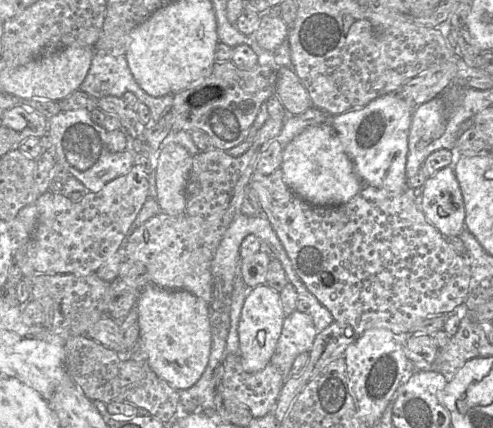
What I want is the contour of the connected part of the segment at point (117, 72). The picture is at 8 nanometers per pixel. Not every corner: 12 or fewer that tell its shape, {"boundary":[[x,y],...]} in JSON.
{"boundary":[[95,52],[79,90],[99,99],[132,92],[156,124],[174,95],[152,97],[125,55]]}

